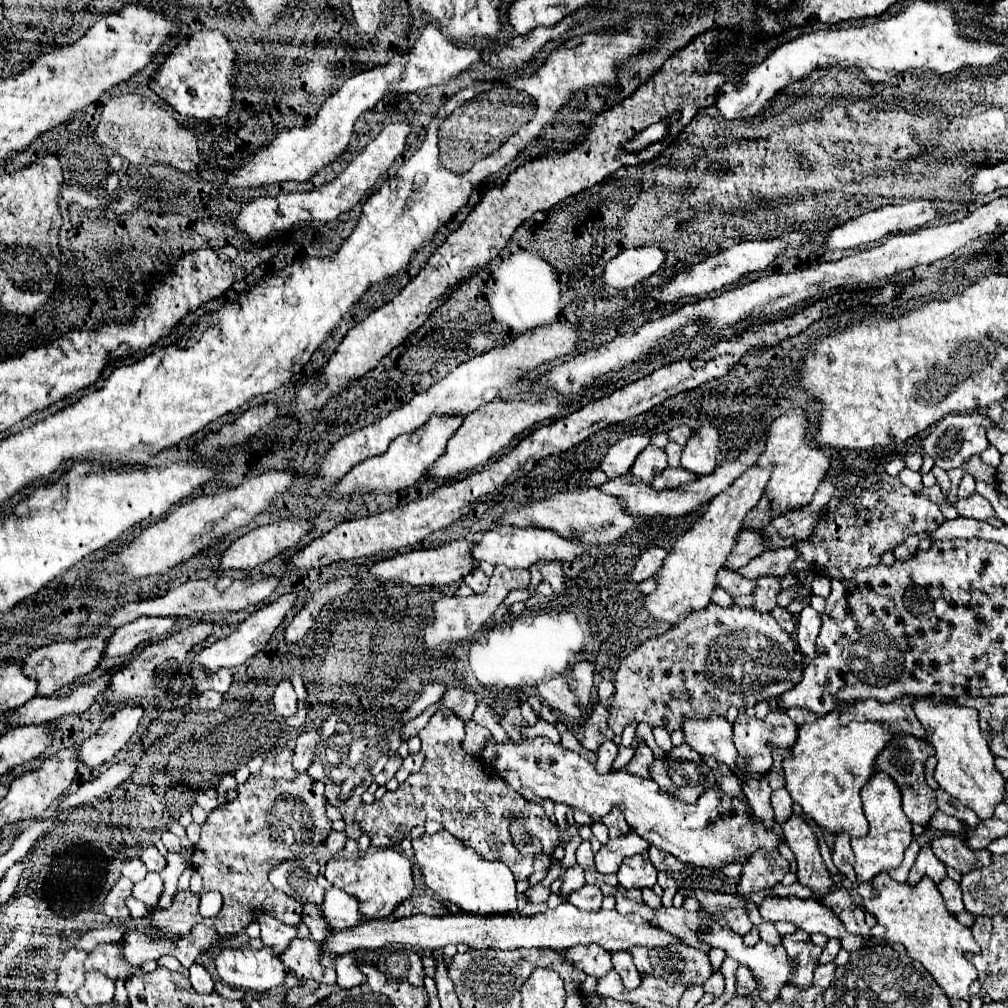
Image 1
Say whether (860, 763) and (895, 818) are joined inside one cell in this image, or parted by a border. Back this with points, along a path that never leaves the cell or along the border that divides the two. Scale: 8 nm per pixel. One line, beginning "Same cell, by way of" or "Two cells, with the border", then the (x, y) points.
Two cells, with the border (852, 838), (865, 837), (868, 833), (868, 821), (862, 810), (860, 794), (862, 788), (869, 783), (876, 771)

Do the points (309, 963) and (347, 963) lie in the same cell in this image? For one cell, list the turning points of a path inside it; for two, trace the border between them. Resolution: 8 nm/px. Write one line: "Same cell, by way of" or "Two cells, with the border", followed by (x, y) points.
Two cells, with the border (324, 952), (323, 958), (320, 960), (321, 965), (324, 965), (328, 968), (334, 968), (334, 972), (336, 972), (336, 984)

